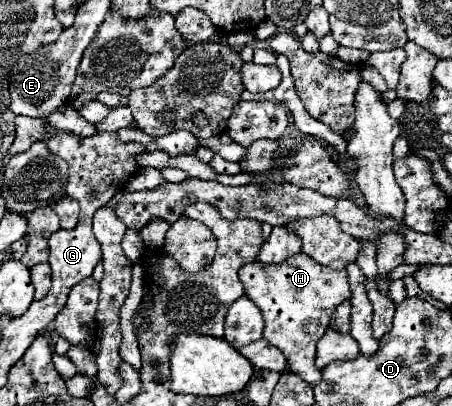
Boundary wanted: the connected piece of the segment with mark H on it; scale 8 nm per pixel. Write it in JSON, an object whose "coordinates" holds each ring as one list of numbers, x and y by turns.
{"coordinates":[[294,254,282,264,256,264,258,266,242,266,240,280,246,296,262,310,264,338,282,350,290,372,306,380,310,386,316,386,316,382,320,382,320,370,314,366,316,342,328,330,334,308,350,298,348,272,328,270,328,266,320,266,306,254]]}

